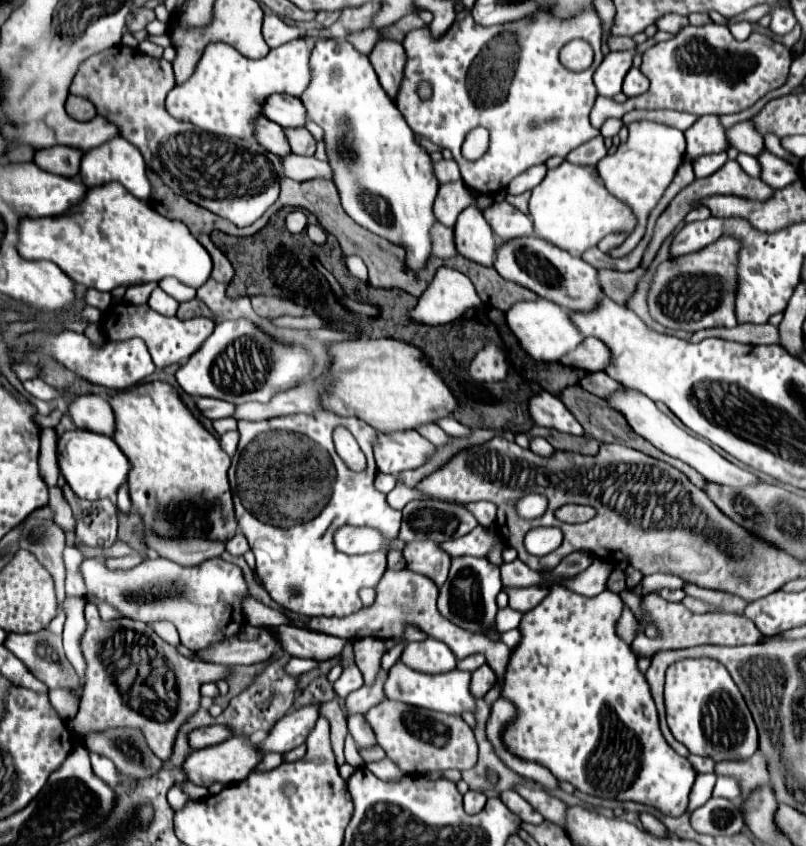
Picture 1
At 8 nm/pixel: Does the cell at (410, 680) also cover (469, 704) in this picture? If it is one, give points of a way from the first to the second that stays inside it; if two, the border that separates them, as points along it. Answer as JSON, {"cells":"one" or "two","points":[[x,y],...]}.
{"cells":"one","points":[[414,677],[458,694]]}

